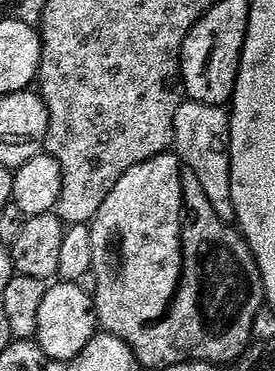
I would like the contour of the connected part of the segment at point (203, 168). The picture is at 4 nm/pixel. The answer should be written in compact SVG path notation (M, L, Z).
M181 101L178 112L174 112L172 137L175 153L198 176L210 208L222 221L231 223L235 219L234 204L230 200L230 156L228 155L228 115L224 106L211 106L205 102Z

